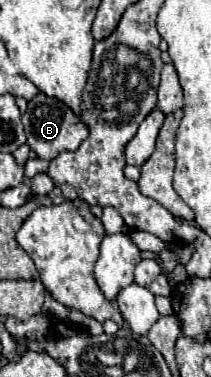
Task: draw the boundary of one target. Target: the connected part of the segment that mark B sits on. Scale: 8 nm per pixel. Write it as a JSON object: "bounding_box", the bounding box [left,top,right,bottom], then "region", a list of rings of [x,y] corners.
{"bounding_box":[21,93,89,161],"region":[[[37,93],[35,99],[27,103],[27,109],[21,115],[21,121],[27,135],[27,145],[45,161],[55,159],[63,151],[75,151],[89,135],[89,129],[65,103],[61,103],[59,99],[51,99],[43,93]]]}

